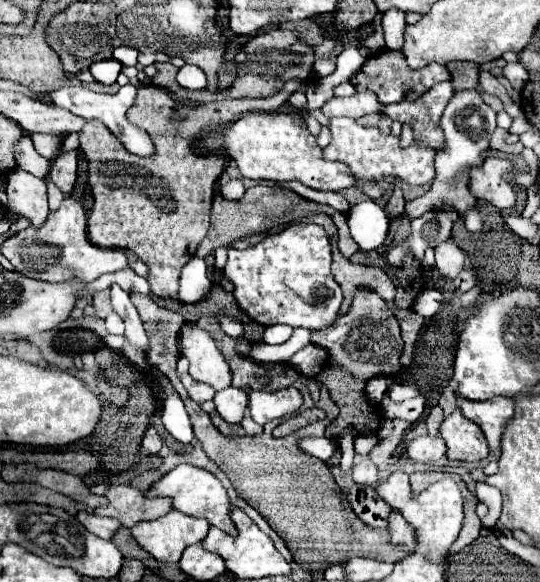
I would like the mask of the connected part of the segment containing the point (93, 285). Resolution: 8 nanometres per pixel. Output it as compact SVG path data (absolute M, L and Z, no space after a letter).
M126 269L126 271L118 271L118 273L107 273L100 276L100 279L96 279L90 282L86 287L78 292L78 299L84 297L87 294L95 294L100 291L100 289L106 289L110 287L112 283L118 283L122 289L126 289L128 293L132 291L138 291L138 293L146 293L150 295L150 285L144 277L136 275L132 269Z

